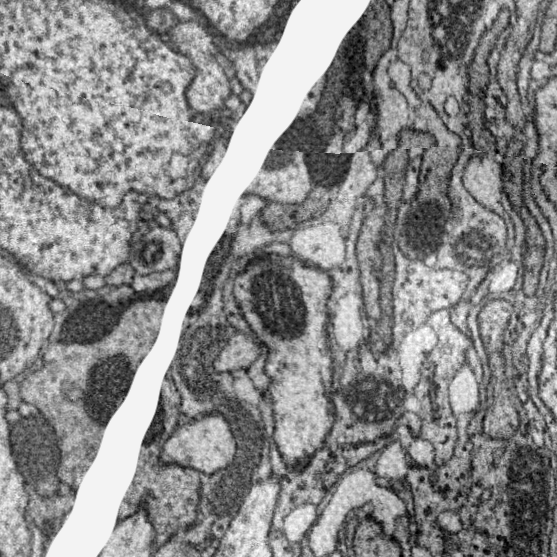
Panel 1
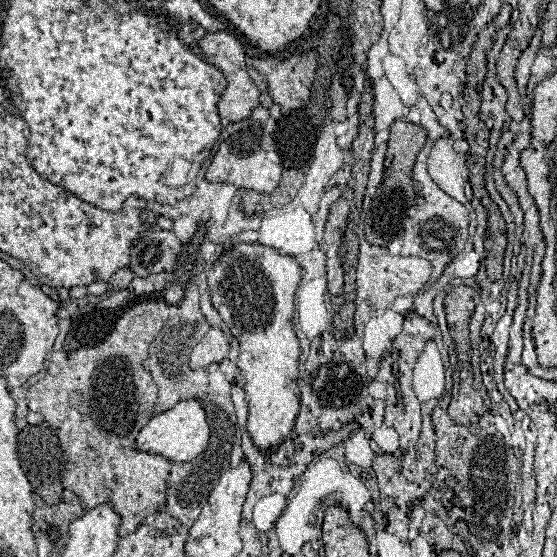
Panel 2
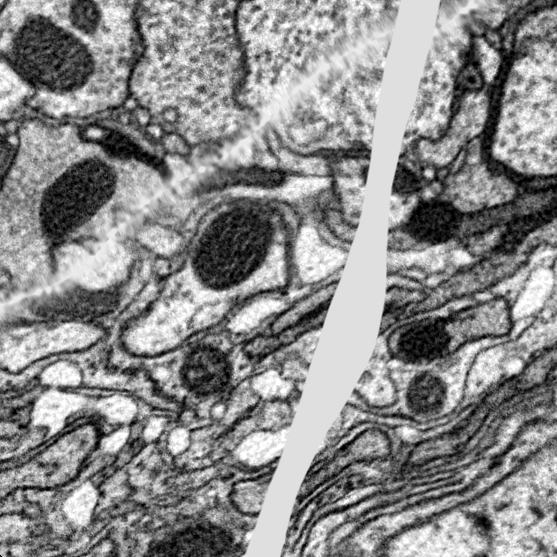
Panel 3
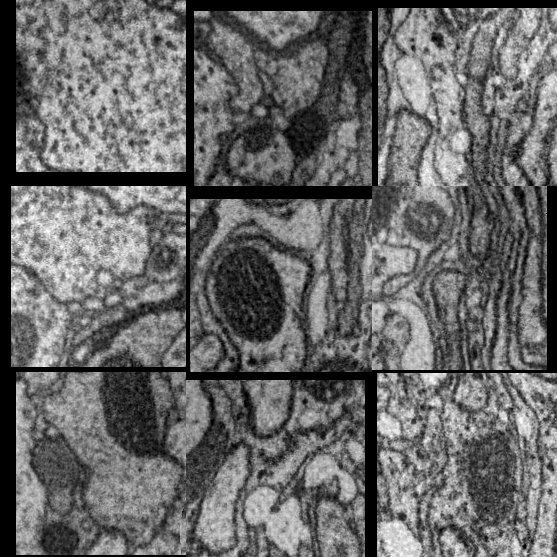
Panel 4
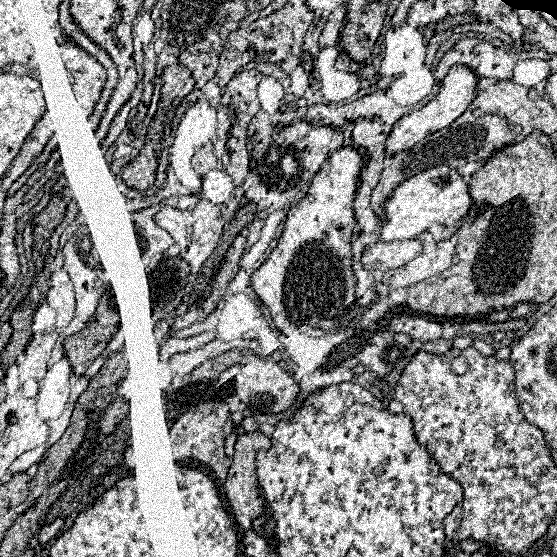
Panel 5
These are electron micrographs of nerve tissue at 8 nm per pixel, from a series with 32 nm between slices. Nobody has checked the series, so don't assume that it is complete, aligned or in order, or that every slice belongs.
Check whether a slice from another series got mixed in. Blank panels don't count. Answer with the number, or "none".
none

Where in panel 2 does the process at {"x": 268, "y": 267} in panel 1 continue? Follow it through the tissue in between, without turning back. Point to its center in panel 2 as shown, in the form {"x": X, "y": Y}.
{"x": 253, "y": 287}

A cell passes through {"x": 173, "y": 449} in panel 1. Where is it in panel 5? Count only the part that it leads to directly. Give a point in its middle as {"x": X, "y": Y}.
{"x": 436, "y": 195}

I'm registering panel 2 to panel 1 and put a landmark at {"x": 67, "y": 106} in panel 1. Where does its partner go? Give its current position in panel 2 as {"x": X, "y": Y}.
{"x": 74, "y": 114}

